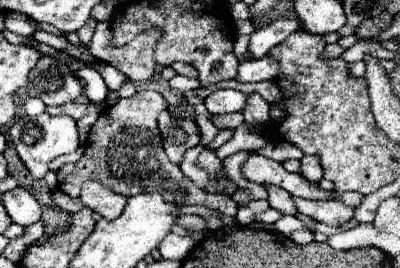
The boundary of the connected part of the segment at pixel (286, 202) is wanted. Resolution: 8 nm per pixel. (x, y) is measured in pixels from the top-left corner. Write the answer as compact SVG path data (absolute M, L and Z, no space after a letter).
M266 187L268 189L268 203L272 209L280 211L282 215L298 215L298 209L292 201L292 195L288 195L288 191L280 189L280 187Z

